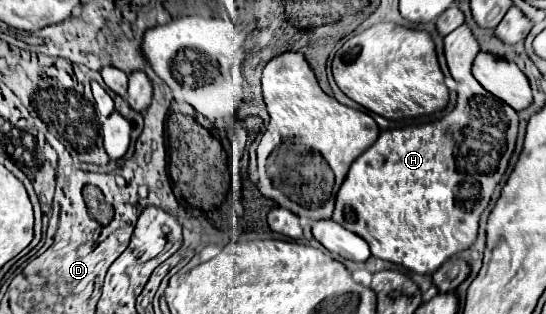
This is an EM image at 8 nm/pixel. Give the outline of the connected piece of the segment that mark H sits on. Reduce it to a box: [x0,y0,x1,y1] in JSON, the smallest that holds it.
[333,23,519,275]

